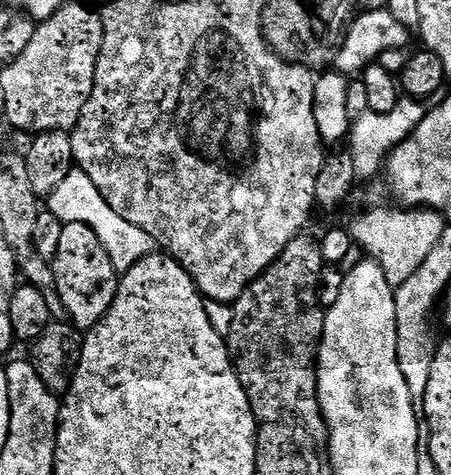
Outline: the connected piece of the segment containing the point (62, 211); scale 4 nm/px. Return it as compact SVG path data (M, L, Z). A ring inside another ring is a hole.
M75 165L62 169L62 173L58 173L58 181L54 181L54 185L50 185L42 192L42 211L62 225L77 223L86 225L86 229L94 229L94 237L98 237L106 253L106 261L113 276L116 277L127 275L137 263L161 250L159 241L150 233L146 233L146 229L142 229L136 223L122 221L122 217L112 212L106 201L102 201L98 189L94 189L90 177L86 177L86 173L82 173L82 169L78 169Z

